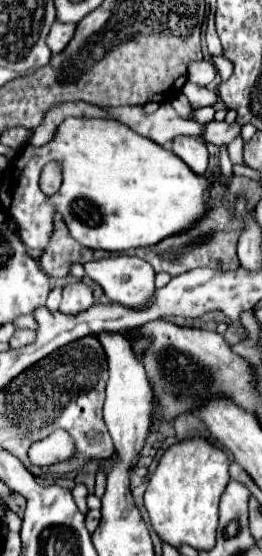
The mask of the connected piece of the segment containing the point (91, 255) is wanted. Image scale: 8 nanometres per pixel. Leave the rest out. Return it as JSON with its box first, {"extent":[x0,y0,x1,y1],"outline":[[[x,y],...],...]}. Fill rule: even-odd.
{"extent":[39,215,95,277],"outline":[[[57,215],[55,217],[55,233],[39,259],[41,269],[49,277],[65,277],[65,275],[69,275],[69,265],[87,263],[93,259],[95,259],[95,251],[73,241],[61,215]]]}

